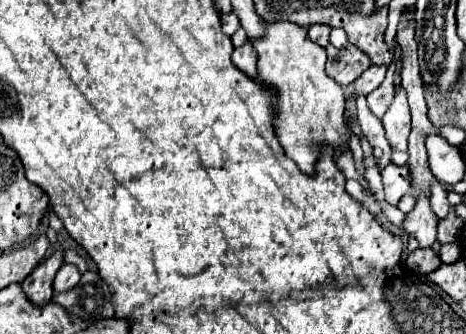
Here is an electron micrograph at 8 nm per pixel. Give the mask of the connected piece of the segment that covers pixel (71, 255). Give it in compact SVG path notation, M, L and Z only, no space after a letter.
M67 250L65 252L64 263L71 263L76 265L81 274L83 274L88 269L85 259L79 256L75 250Z

